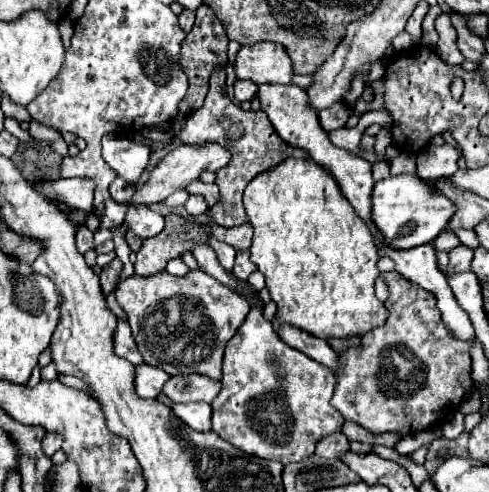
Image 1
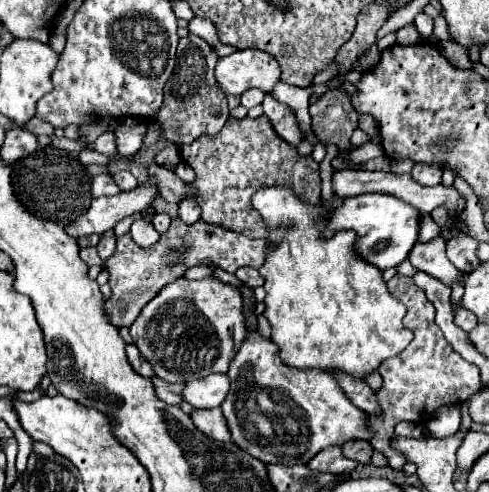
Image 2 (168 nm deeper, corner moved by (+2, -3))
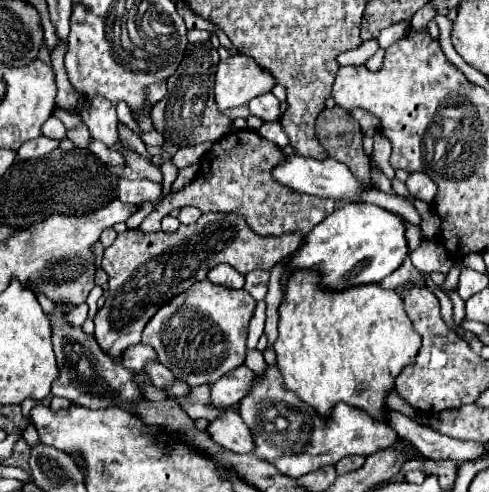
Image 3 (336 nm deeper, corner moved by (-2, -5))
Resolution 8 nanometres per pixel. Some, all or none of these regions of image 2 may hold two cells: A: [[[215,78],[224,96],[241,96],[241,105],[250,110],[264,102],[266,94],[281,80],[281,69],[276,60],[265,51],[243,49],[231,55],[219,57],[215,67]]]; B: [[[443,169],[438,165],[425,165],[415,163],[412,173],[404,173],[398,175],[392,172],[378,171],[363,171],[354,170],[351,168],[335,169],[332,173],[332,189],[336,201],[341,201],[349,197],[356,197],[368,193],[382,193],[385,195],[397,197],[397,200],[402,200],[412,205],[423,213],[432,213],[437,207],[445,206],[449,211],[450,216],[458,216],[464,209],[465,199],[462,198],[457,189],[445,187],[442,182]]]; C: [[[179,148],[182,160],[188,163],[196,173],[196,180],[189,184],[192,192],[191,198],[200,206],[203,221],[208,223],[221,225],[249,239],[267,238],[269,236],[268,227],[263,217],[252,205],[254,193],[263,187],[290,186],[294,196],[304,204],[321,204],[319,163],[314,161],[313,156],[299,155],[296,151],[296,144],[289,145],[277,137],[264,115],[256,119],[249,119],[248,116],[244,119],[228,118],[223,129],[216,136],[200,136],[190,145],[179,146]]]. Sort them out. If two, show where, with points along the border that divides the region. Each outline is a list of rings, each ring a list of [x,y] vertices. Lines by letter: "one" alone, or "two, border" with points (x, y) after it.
A: two, border (267, 93), (260, 88), (252, 87), (240, 95)
B: two, border (411, 174), (410, 176), (419, 184), (425, 186), (441, 184)
C: one

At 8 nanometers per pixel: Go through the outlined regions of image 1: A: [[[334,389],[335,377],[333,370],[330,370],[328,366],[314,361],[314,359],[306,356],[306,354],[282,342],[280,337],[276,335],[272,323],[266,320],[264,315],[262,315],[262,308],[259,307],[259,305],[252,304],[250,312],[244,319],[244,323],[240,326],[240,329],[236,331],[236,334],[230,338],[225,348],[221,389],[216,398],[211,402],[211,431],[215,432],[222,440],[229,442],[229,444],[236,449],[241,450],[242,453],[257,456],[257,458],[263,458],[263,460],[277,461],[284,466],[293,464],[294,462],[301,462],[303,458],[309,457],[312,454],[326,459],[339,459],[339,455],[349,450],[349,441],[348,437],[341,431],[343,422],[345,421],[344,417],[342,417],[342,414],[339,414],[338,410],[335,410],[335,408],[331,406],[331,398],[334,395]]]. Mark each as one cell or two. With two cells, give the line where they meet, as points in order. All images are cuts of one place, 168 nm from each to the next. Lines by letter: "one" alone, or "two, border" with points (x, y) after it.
A: two, border (340, 431), (336, 430), (323, 435), (314, 444), (314, 453)

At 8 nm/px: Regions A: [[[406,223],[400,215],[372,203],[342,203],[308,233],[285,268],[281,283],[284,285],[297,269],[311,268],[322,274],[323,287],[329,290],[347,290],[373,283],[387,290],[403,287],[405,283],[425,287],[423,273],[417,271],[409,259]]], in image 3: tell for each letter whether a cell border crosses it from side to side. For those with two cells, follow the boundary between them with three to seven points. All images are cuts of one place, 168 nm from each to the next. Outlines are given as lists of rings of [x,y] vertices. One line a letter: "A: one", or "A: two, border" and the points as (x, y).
A: two, border (408, 256), (393, 270), (379, 284)

